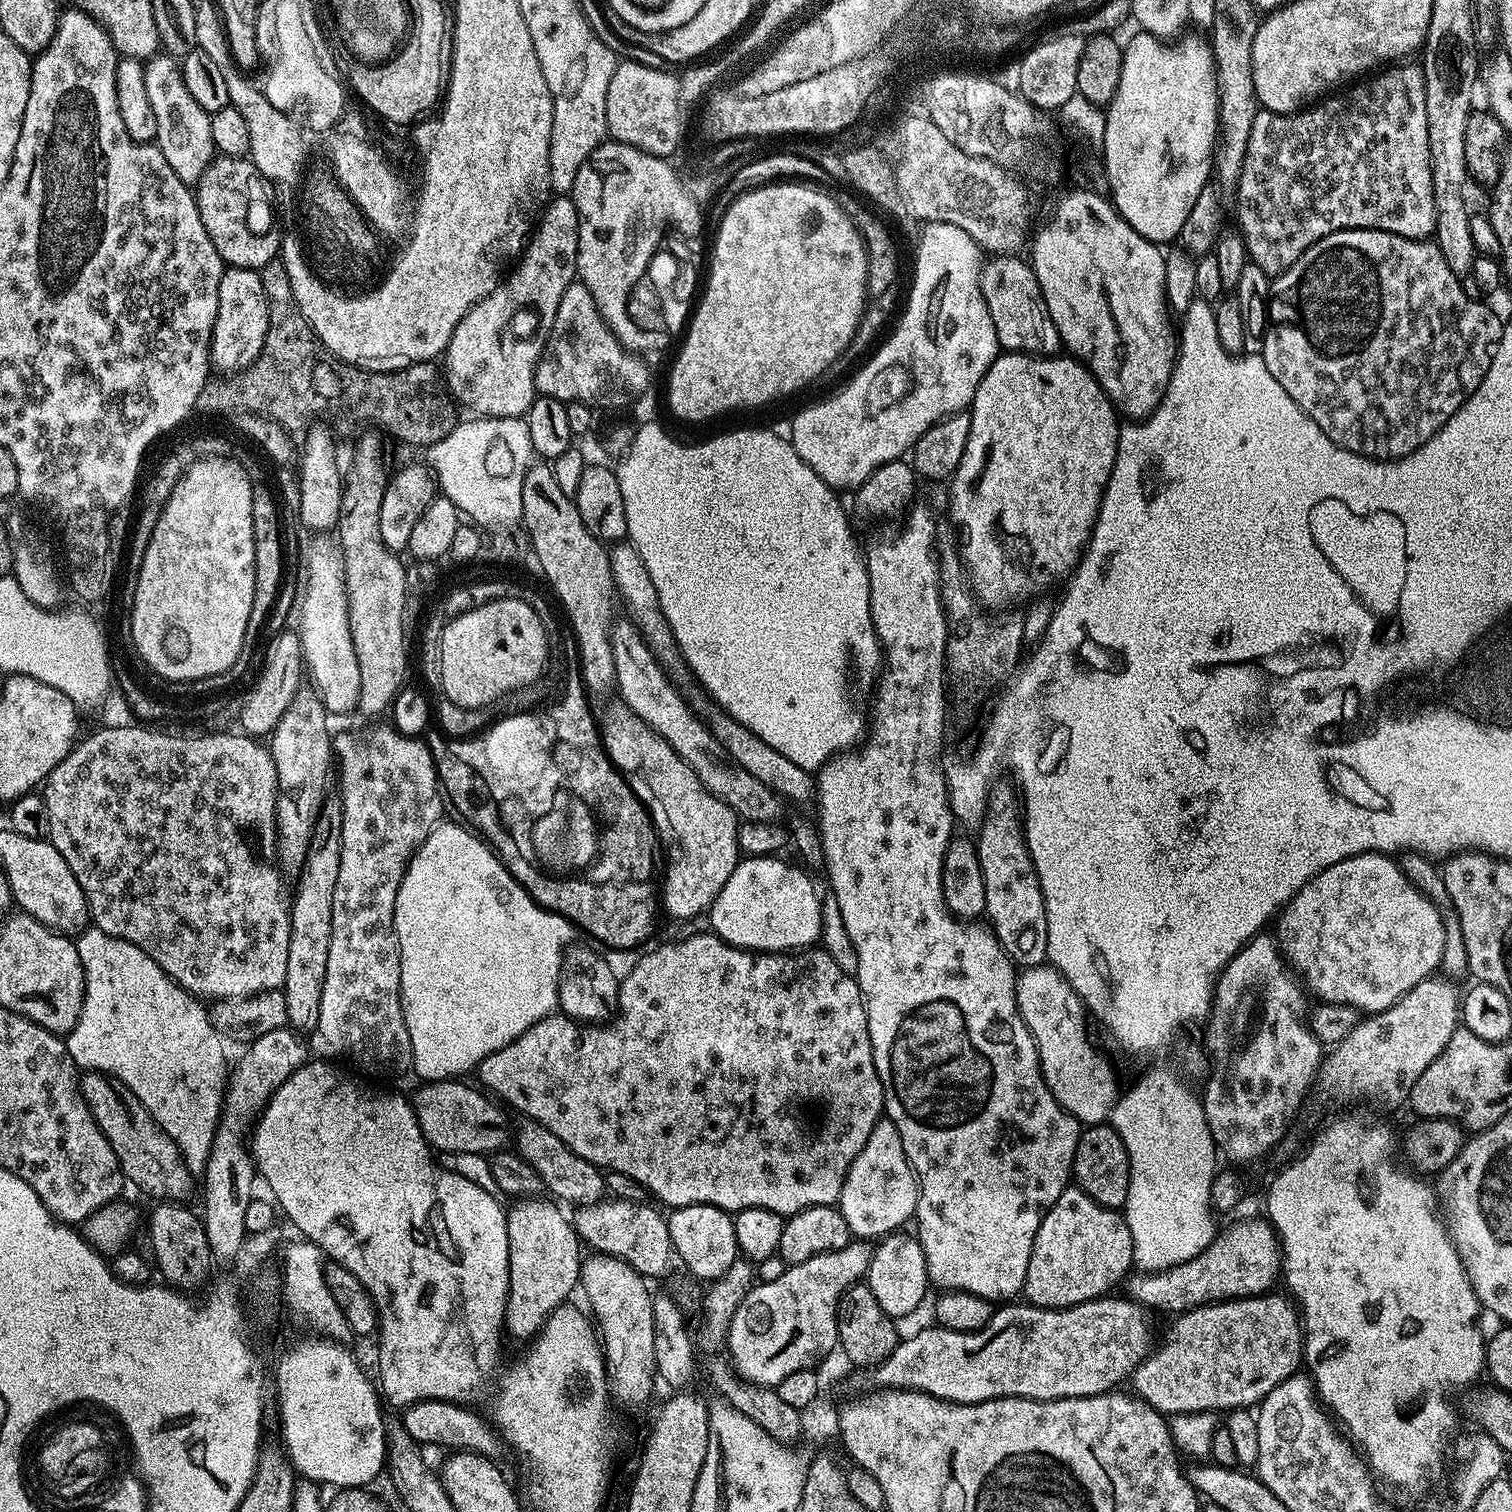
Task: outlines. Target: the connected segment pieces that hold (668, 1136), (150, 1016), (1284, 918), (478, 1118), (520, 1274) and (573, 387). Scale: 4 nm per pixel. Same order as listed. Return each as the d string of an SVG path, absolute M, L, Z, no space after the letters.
M715 934L708 936L688 936L685 940L676 940L673 944L660 944L653 952L648 952L632 969L628 972L628 977L620 980L620 1006L615 1016L604 1023L596 1022L577 1022L570 1016L563 1014L553 1014L550 1016L541 1016L536 1023L530 1024L525 1032L520 1033L514 1042L510 1042L504 1048L497 1048L494 1054L484 1057L478 1069L480 1075L479 1083L485 1089L493 1088L506 1103L512 1108L517 1108L521 1117L529 1120L537 1120L550 1134L558 1134L574 1154L586 1158L592 1164L601 1170L608 1172L621 1172L630 1174L634 1182L638 1182L645 1193L657 1196L662 1203L668 1204L669 1209L685 1208L691 1204L709 1204L715 1208L721 1208L723 1212L735 1214L746 1210L747 1208L761 1208L770 1210L774 1214L785 1218L798 1214L807 1208L814 1206L826 1206L827 1204L835 1205L842 1194L842 1186L854 1158L866 1146L866 1138L870 1138L870 1130L882 1118L884 1112L884 1087L878 1078L878 1070L874 1066L874 1054L870 1046L870 1030L868 1029L868 1015L864 1009L864 996L860 993L860 988L856 984L856 977L842 970L834 958L820 946L812 946L807 950L796 950L787 952L753 952L747 948L736 948L732 944L727 944Z
M92 926L77 937L75 945L79 950L79 960L82 962L84 972L83 1012L79 1016L79 1022L67 1033L64 1041L67 1052L71 1055L77 1069L107 1072L108 1075L118 1078L146 1106L147 1112L158 1122L163 1131L168 1128L168 1124L176 1124L176 1120L172 1120L172 1116L200 1116L200 1124L204 1124L204 1116L208 1116L208 1112L212 1112L212 1104L223 1105L223 1090L228 1077L228 1061L226 1062L226 1052L222 1044L224 1040L220 1033L214 1030L205 1005L202 1006L203 1003L199 999L169 978L145 951L140 950L133 943L126 942L125 939L114 938L113 935L107 935L105 931Z
M1363 852L1342 862L1334 862L1334 866L1310 878L1310 882L1294 893L1279 909L1275 924L1274 939L1280 954L1302 981L1303 987L1307 991L1309 988L1317 1001L1345 1004L1361 1014L1381 1012L1394 1006L1394 1002L1418 986L1418 982L1429 979L1440 967L1444 945L1441 909L1434 907L1408 881L1399 863L1388 854Z
M456 1078L447 1080L434 1080L421 1083L416 1097L411 1097L410 1103L416 1117L418 1126L422 1130L425 1140L437 1153L450 1152L478 1152L491 1154L501 1151L504 1144L509 1143L510 1128L504 1122L504 1116L499 1108L483 1096L485 1093L479 1087L471 1088Z
M520 1198L511 1209L507 1209L506 1230L508 1231L508 1306L504 1311L507 1331L516 1336L535 1337L544 1327L555 1308L569 1299L572 1291L577 1291L580 1283L580 1265L582 1263L582 1241L576 1235L572 1221L559 1203L545 1198Z
M573 282L566 290L566 294L562 294L562 302L558 302L558 314L554 314L554 326L544 344L544 353L536 363L534 374L536 391L541 396L558 398L565 402L577 400L593 406L601 404L604 408L620 408L624 403L634 401L640 391L650 384L643 362L627 356L624 352L627 352L625 347L613 335L608 323L600 317L600 311L596 309L594 298L590 298L586 286Z

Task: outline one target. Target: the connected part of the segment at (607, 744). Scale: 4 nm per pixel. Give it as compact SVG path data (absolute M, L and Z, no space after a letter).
M618 706L598 724L605 752L621 773L637 772L644 776L648 788L664 803L664 816L668 824L680 835L684 852L688 857L684 864L676 864L664 880L662 908L676 920L688 920L699 912L707 913L722 886L734 874L742 859L738 834L742 831L736 811L715 796L696 777L694 770L677 754L642 718L628 707Z

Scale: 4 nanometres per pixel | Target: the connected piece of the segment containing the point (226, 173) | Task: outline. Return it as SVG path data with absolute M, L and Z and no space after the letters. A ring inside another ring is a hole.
M217 155L211 163L204 167L203 174L200 175L200 179L194 185L194 195L198 214L202 218L202 226L206 228L210 242L214 242L214 250L218 250L218 254L223 258L225 265L259 270L266 266L266 262L277 259L278 251L270 238L274 204L270 199L270 192L266 187L264 177L252 165L251 159Z

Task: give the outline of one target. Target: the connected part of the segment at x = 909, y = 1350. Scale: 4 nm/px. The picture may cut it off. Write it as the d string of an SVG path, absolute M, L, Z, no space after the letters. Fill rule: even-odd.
M1116 1294L1102 1296L1098 1300L1087 1300L1073 1308L1035 1308L1033 1304L1027 1302L1008 1302L997 1307L987 1326L977 1332L955 1332L949 1328L931 1326L932 1328L924 1328L921 1332L914 1333L913 1336L905 1335L890 1354L890 1358L875 1369L874 1376L881 1380L879 1383L883 1387L907 1388L913 1392L925 1392L940 1400L949 1400L955 1404L977 1404L987 1400L1003 1400L1005 1396L1020 1396L1023 1400L1065 1400L1068 1396L1099 1396L1102 1392L1113 1391L1127 1376L1129 1379L1153 1351L1152 1328L1148 1325L1147 1315L1149 1316L1149 1313L1144 1305L1137 1304L1131 1298L1119 1300Z

